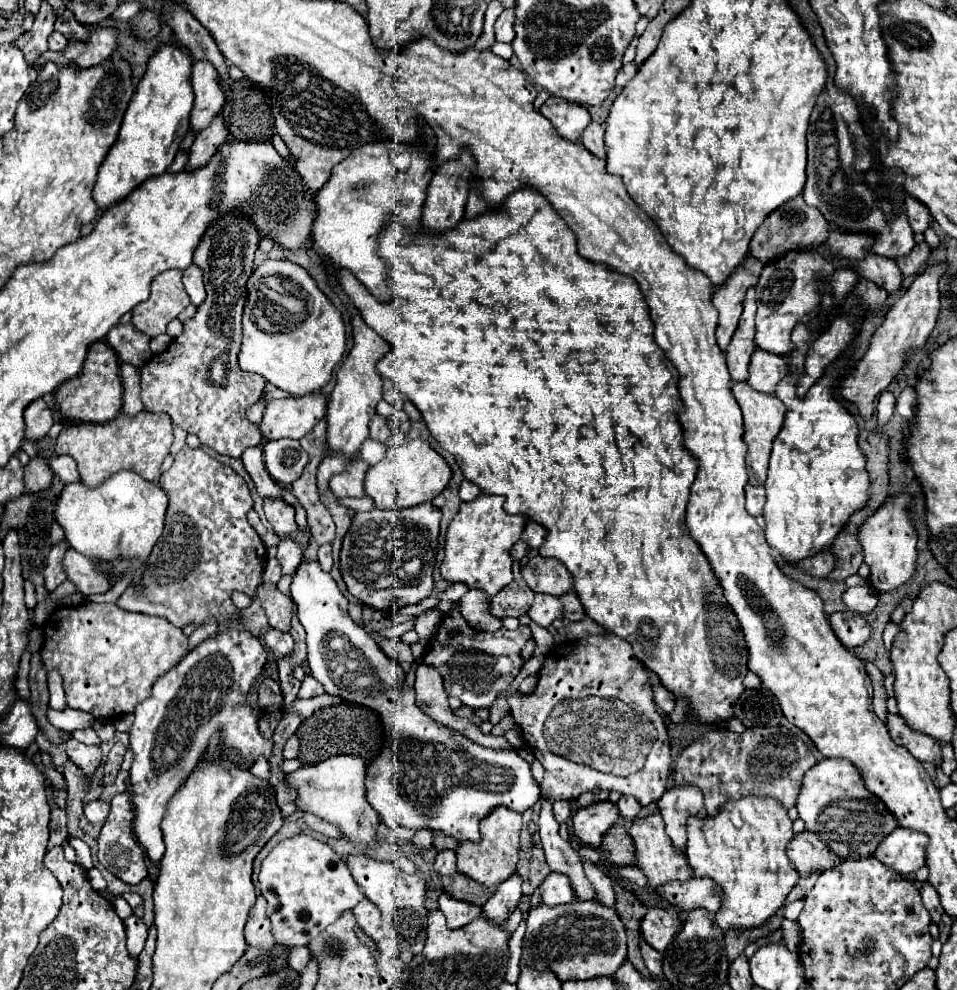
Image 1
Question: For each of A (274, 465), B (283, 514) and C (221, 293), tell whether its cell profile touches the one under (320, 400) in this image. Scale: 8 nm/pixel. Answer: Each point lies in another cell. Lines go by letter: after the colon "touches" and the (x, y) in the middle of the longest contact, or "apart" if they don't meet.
A: touches (284, 437)
B: apart
C: touches (260, 431)

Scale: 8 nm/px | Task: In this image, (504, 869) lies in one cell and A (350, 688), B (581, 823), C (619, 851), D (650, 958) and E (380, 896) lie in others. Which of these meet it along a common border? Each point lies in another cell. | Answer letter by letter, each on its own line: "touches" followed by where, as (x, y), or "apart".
A: touches (484, 817)
B: apart
C: apart
D: apart
E: apart

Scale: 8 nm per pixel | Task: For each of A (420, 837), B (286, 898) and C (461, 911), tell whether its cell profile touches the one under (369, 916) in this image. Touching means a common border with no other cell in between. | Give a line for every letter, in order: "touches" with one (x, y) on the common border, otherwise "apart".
A: apart
B: touches (357, 903)
C: apart

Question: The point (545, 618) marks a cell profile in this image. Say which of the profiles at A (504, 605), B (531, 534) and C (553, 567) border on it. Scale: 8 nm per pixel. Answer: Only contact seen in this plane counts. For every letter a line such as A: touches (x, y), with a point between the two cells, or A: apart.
A: touches (532, 602)
B: apart
C: touches (547, 594)

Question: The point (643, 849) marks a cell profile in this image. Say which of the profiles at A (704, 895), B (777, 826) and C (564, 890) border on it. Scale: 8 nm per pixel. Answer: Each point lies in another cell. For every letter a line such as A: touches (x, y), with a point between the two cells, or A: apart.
A: touches (676, 880)
B: touches (689, 863)
C: apart

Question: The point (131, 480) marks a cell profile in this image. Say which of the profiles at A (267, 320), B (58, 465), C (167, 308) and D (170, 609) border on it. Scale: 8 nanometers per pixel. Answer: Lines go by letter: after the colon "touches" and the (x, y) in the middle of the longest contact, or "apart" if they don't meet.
A: apart
B: touches (73, 482)
C: apart
D: touches (161, 532)

